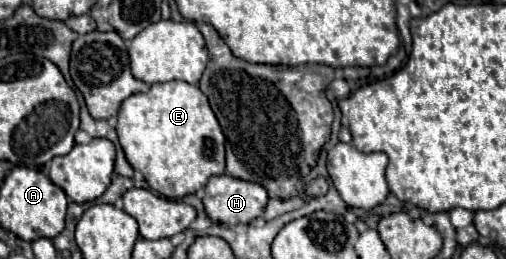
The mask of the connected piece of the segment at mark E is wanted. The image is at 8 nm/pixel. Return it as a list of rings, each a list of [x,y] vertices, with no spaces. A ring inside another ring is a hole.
[[[170,80],[166,84],[152,84],[146,94],[134,94],[126,98],[118,112],[116,124],[120,146],[126,154],[126,160],[134,170],[140,170],[152,190],[166,198],[182,198],[186,194],[196,194],[206,186],[210,176],[224,172],[224,134],[220,124],[196,84],[182,84],[182,80]]]

